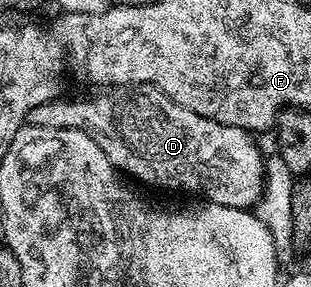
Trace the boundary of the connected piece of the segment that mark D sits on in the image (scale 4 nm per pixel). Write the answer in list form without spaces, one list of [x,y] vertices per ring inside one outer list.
[[[150,85],[116,86],[98,93],[87,102],[39,102],[29,111],[29,125],[83,130],[96,140],[96,144],[100,144],[104,156],[108,156],[115,170],[131,179],[139,178],[150,186],[159,186],[162,190],[187,190],[190,194],[199,194],[199,199],[228,208],[250,210],[257,207],[262,197],[264,154],[258,151],[254,143],[255,135],[251,131],[241,130],[238,126],[225,126],[197,115]]]

